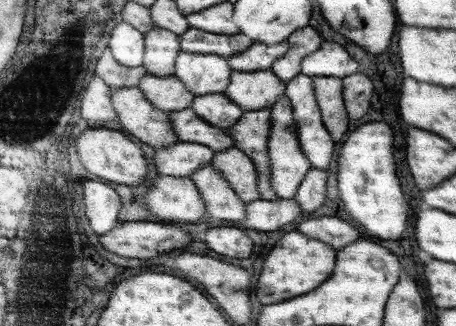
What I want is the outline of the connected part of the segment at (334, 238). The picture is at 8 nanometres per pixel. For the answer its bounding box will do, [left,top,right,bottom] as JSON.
[298,216,360,250]

